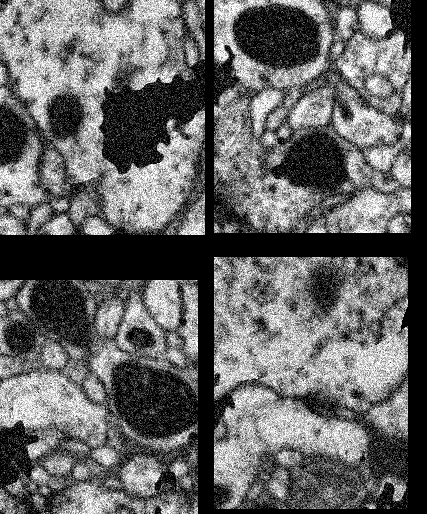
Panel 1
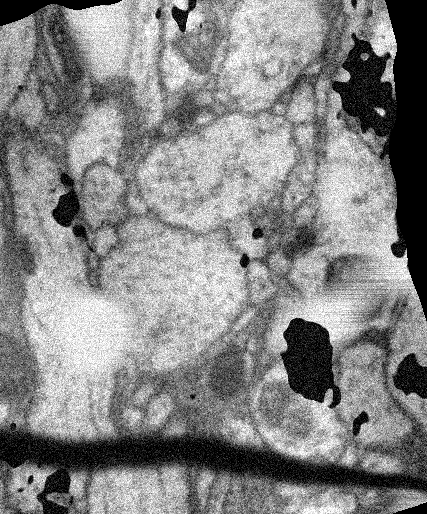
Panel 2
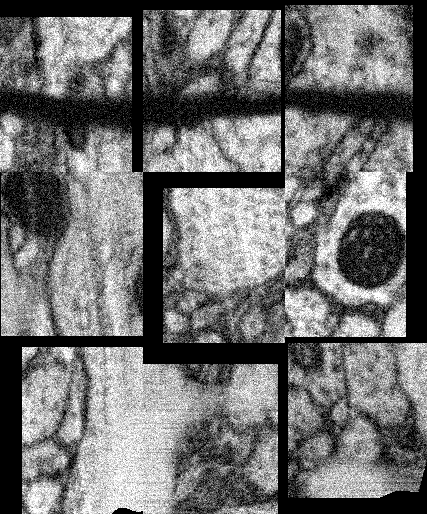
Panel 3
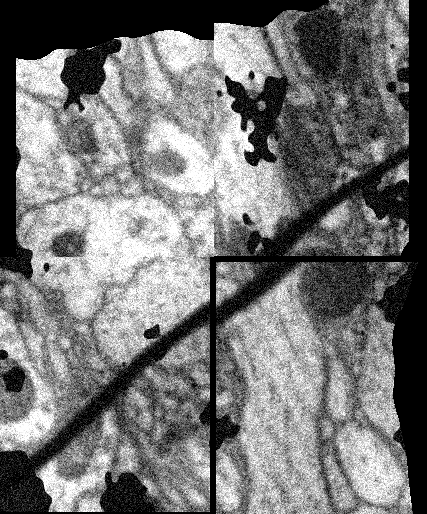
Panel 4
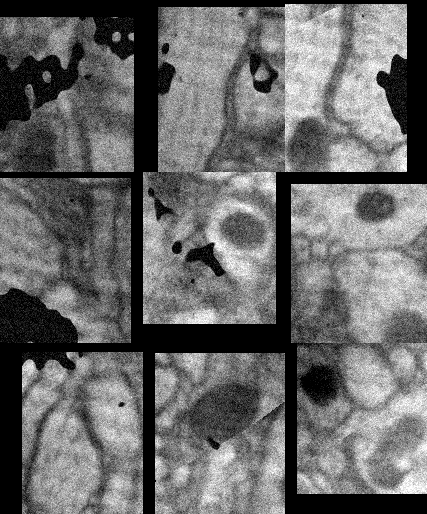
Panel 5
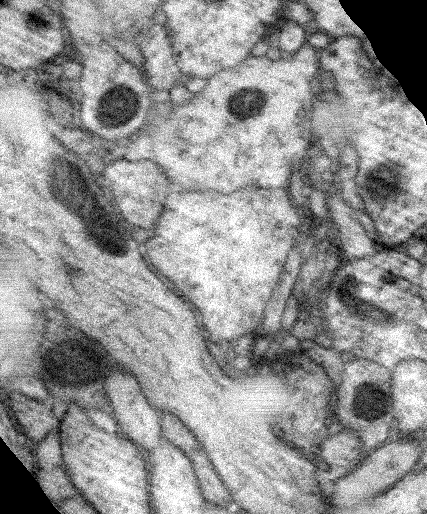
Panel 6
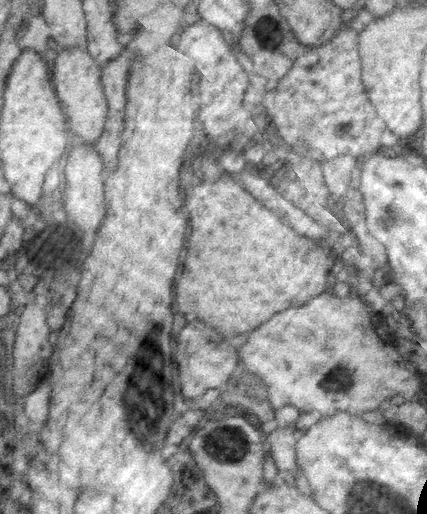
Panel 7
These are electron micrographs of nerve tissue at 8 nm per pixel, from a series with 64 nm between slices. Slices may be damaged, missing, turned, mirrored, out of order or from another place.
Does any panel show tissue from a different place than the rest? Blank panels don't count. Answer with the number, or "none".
1

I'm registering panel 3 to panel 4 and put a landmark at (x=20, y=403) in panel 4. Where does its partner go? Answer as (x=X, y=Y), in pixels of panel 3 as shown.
(x=352, y=265)

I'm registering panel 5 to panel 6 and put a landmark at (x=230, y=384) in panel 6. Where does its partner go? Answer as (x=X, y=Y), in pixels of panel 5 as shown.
(x=209, y=151)

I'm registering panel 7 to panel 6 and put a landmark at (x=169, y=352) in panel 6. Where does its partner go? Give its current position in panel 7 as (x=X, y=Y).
(x=144, y=205)

